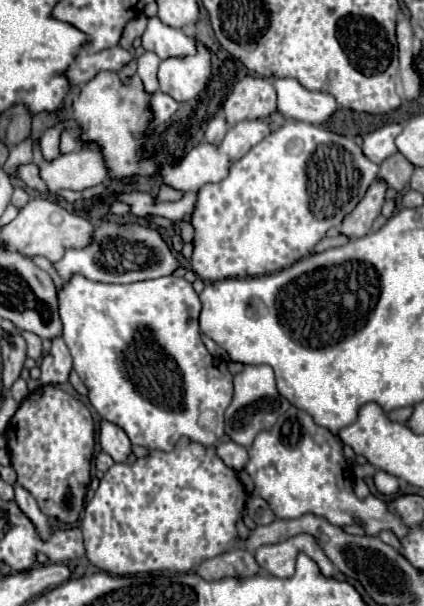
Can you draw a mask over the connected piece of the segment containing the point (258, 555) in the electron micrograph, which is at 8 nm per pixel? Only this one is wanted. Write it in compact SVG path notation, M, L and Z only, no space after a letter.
M295 535L283 543L263 545L255 551L255 561L269 575L291 577L295 573L295 557L299 551L307 553L319 565L319 569L325 577L335 575L335 565L329 561L329 557L323 553L323 549L317 545L315 537L311 537L311 535Z

